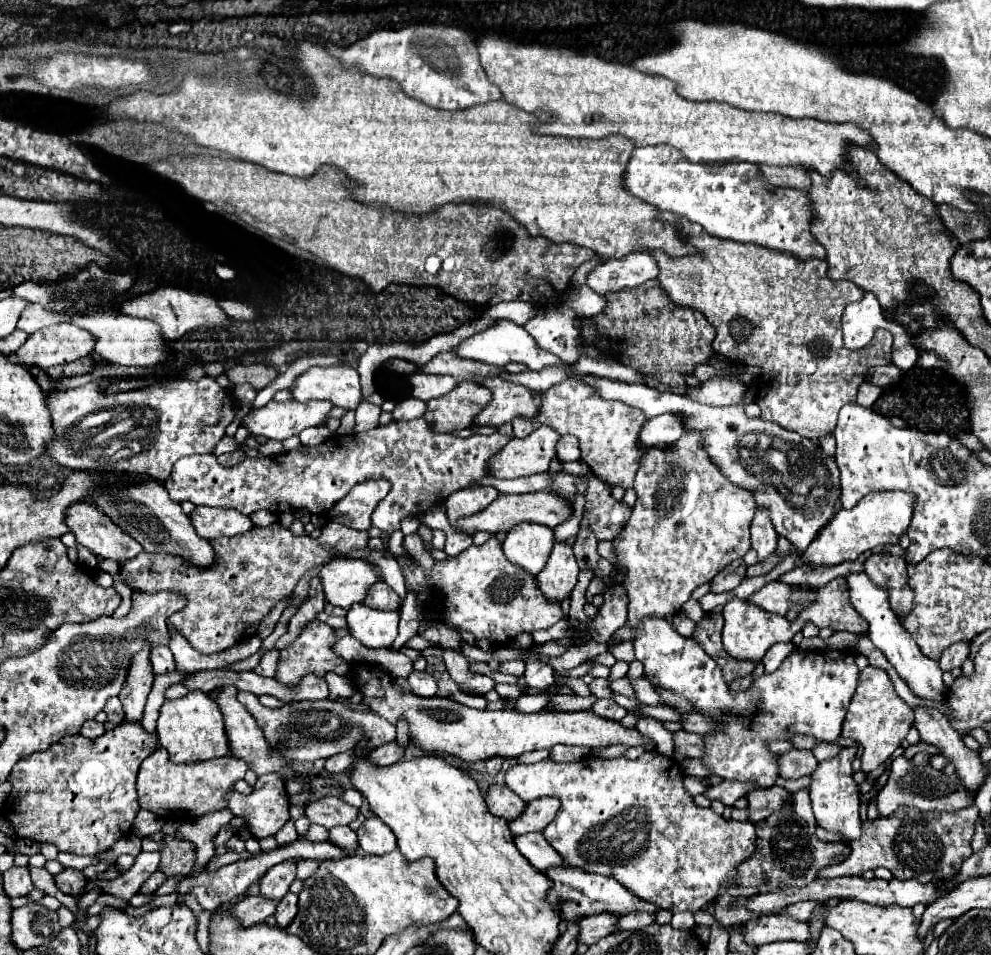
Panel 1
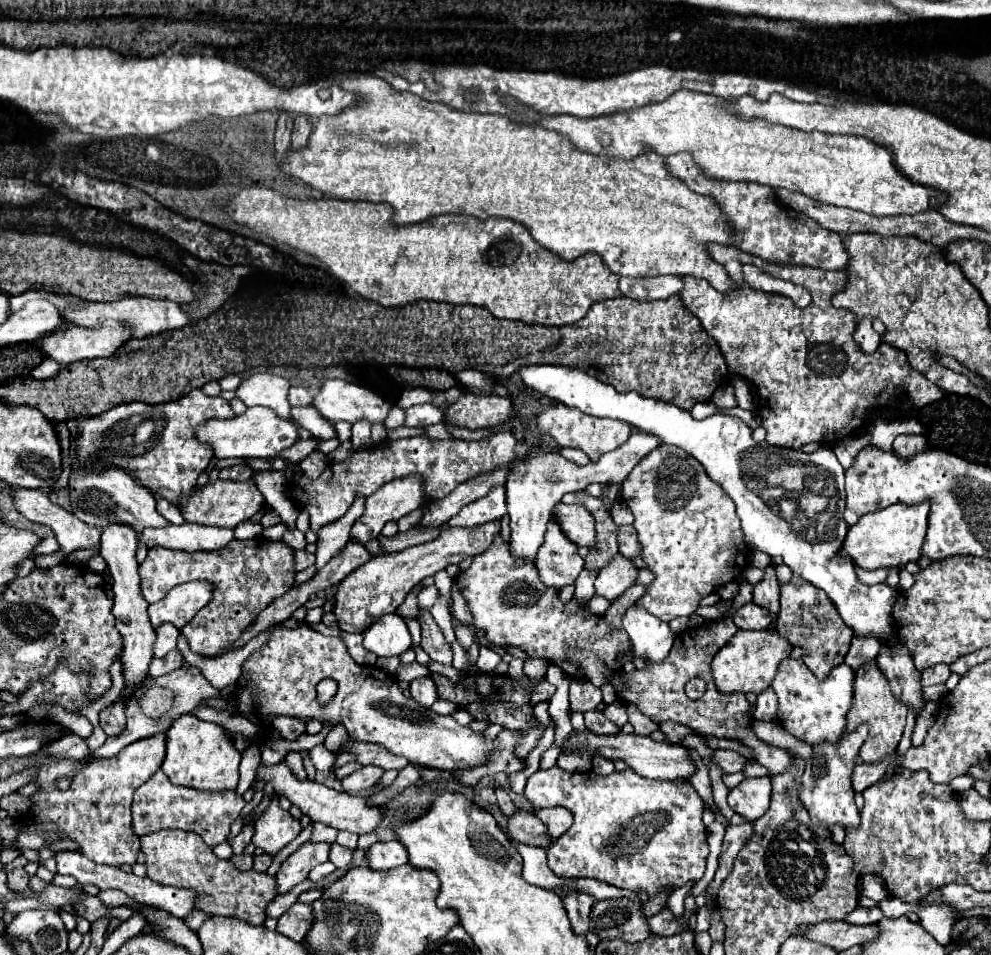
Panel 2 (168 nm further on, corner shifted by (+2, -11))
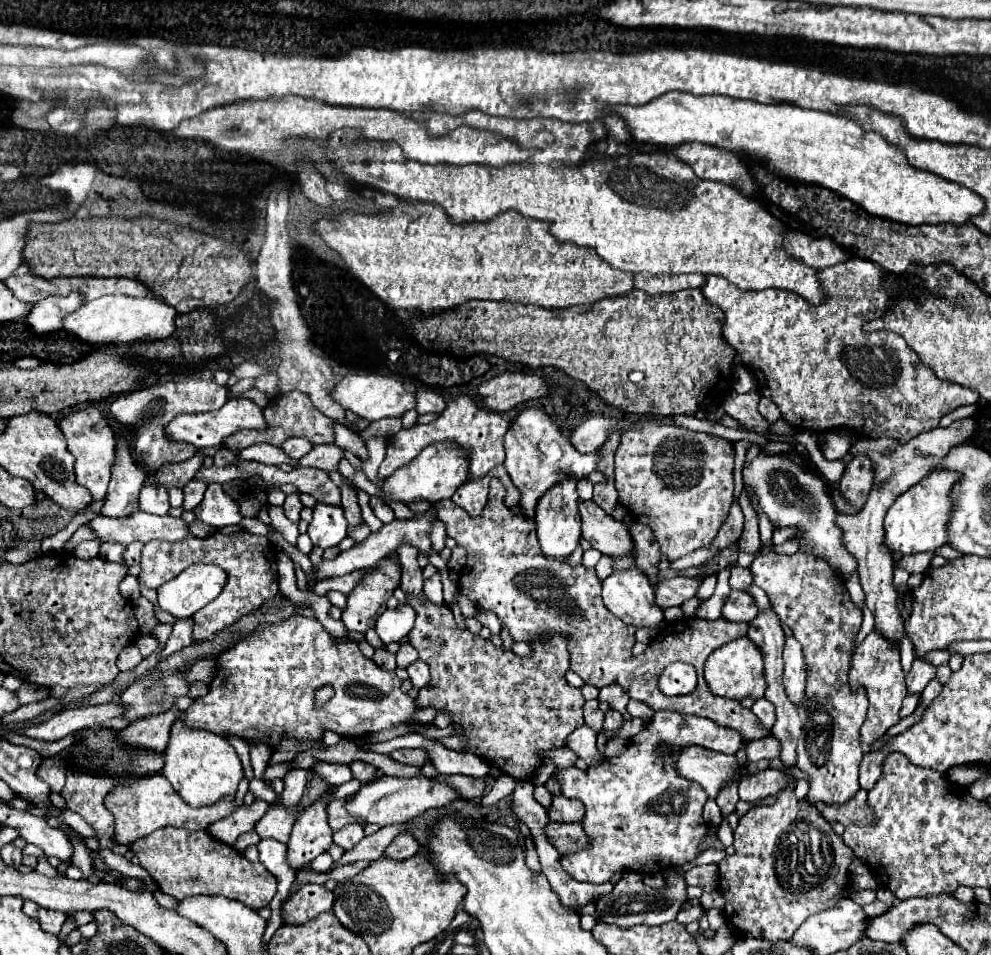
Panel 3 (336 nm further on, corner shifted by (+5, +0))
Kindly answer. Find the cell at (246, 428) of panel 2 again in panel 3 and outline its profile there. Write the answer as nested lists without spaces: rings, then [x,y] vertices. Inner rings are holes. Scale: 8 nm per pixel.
[[[229,398],[225,402],[223,408],[219,408],[217,412],[203,412],[203,414],[181,414],[177,416],[167,428],[165,432],[177,440],[177,442],[189,442],[197,448],[215,448],[221,446],[221,442],[231,436],[237,430],[265,430],[269,428],[269,424],[265,424],[265,416],[263,416],[263,408],[259,408],[253,400],[249,398]]]

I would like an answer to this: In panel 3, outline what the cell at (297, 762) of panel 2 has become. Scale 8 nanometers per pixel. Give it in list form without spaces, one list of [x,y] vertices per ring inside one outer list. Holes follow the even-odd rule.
[[[291,770],[285,774],[283,782],[285,782],[285,790],[283,794],[277,798],[277,802],[285,802],[285,804],[295,804],[301,800],[303,790],[305,790],[305,778],[307,778],[307,770]]]

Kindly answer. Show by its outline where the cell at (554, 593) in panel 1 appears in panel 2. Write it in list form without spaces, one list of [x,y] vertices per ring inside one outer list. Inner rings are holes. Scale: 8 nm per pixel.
[[[550,519],[544,543],[536,555],[536,569],[546,585],[562,589],[576,581],[584,569],[584,559],[578,555],[578,545],[572,543],[560,529],[560,525]]]

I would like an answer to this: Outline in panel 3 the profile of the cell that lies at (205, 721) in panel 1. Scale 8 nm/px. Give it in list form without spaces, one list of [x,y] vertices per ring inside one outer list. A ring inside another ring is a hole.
[[[177,718],[171,728],[171,738],[165,750],[163,774],[181,794],[181,798],[189,806],[197,808],[197,806],[213,804],[223,796],[233,796],[237,792],[239,780],[243,778],[243,768],[235,748],[227,742],[227,738],[217,736],[209,730],[189,728],[185,726],[183,718]]]

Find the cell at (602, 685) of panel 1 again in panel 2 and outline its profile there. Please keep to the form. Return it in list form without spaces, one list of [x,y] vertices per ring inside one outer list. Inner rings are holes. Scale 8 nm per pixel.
[[[616,701],[616,703],[612,703],[612,705],[606,705],[606,709],[604,709],[604,715],[610,719],[610,721],[614,721],[616,723],[616,727],[624,727],[624,723],[628,721],[628,715],[626,715],[626,707],[624,707],[624,703],[620,703],[620,701]]]

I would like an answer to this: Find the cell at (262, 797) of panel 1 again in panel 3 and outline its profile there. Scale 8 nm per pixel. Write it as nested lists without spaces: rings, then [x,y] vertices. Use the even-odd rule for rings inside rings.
[[[273,804],[265,812],[265,816],[255,824],[255,832],[259,834],[259,838],[273,838],[273,840],[287,844],[291,828],[303,810],[305,808],[301,808],[301,806],[287,808],[283,804]]]

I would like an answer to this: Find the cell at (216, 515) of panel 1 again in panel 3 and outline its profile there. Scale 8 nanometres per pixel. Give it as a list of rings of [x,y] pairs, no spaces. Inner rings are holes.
[[[135,512],[129,518],[105,518],[97,516],[89,522],[89,526],[103,538],[103,542],[119,542],[123,546],[139,540],[167,540],[167,542],[181,542],[191,536],[189,524],[181,518],[173,516],[157,516],[149,512]]]

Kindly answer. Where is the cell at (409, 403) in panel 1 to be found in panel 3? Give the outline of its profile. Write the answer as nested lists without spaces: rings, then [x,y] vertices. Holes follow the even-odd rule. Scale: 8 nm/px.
[[[419,390],[417,394],[417,414],[427,414],[427,412],[443,412],[445,402],[443,396],[433,392],[433,390]]]

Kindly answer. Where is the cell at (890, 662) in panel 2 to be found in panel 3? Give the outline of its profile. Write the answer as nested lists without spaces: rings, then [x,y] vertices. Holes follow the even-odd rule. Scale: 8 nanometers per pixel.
[[[963,418],[953,422],[949,428],[933,428],[929,432],[923,432],[921,436],[915,436],[913,440],[899,444],[899,440],[893,438],[859,438],[851,452],[853,454],[867,454],[871,456],[875,464],[875,486],[869,494],[867,504],[857,514],[843,514],[839,512],[837,524],[843,530],[845,548],[857,558],[857,574],[861,580],[861,586],[865,590],[865,602],[867,608],[873,612],[875,618],[875,630],[895,646],[901,644],[905,636],[905,624],[903,616],[897,608],[897,590],[893,588],[893,556],[883,546],[883,518],[893,500],[905,492],[909,486],[923,480],[929,470],[949,452],[951,446],[961,444],[963,440],[971,438],[975,432],[975,422],[971,418]]]

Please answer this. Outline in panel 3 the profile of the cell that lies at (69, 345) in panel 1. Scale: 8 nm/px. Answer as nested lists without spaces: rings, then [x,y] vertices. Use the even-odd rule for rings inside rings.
[[[103,296],[99,300],[83,304],[77,312],[69,314],[63,322],[63,330],[85,344],[133,344],[137,340],[161,340],[173,334],[175,308],[161,300],[129,298],[129,296]]]

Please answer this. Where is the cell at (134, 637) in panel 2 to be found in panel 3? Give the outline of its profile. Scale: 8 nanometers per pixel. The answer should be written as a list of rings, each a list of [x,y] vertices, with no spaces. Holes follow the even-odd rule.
[[[121,440],[117,444],[117,464],[111,474],[109,492],[101,508],[103,516],[131,516],[139,510],[139,490],[143,486],[147,472],[135,464],[129,442]]]

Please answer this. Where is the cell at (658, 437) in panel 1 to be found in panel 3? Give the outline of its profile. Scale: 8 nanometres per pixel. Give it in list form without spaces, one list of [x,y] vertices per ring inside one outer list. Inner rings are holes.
[[[527,408],[523,410],[517,420],[511,424],[509,432],[505,434],[505,470],[509,472],[515,488],[519,490],[521,498],[519,498],[519,512],[525,518],[533,518],[535,516],[535,508],[539,498],[553,488],[553,484],[559,484],[561,480],[581,480],[587,478],[597,464],[601,462],[601,454],[591,452],[591,454],[581,454],[575,450],[575,446],[571,444],[569,438],[565,438],[559,428],[553,424],[553,420],[543,414],[537,408]]]

